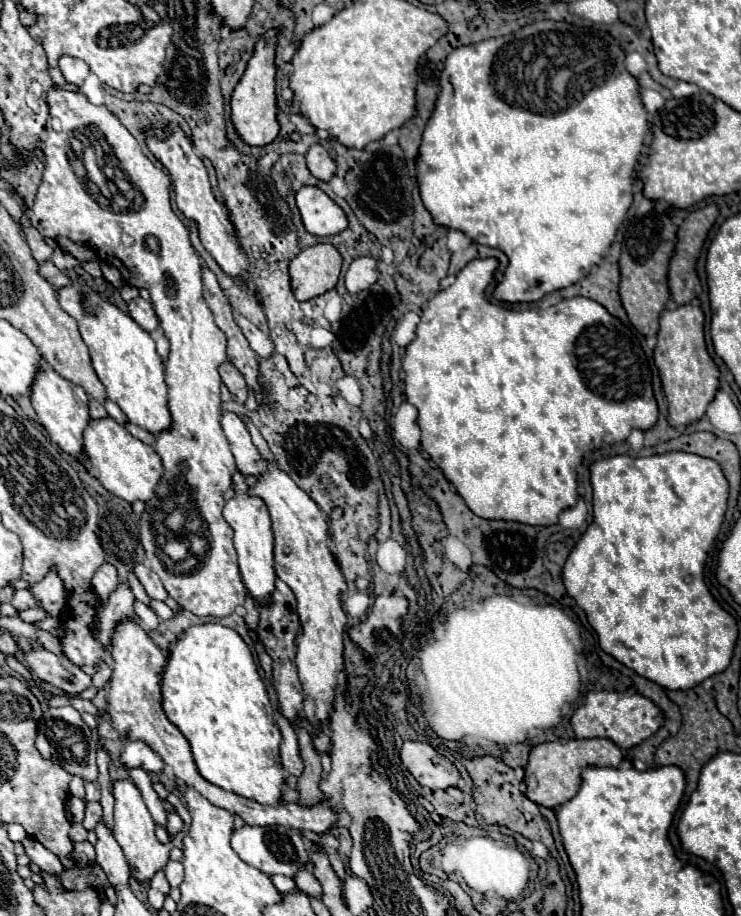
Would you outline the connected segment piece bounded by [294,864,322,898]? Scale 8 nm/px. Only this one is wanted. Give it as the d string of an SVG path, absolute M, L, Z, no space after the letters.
M312 864L300 868L300 872L296 874L294 882L296 882L298 888L300 888L304 894L308 894L308 896L318 896L318 898L322 896L320 882L318 882L318 880L314 878L314 874L312 874Z

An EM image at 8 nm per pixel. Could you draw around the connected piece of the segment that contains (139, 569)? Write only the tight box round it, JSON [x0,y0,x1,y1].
[134,566,168,600]

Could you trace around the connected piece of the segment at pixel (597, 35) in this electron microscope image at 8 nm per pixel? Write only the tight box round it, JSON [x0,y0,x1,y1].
[416,20,648,304]

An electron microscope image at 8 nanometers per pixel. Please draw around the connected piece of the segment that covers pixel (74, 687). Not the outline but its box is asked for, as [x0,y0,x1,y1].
[26,650,92,694]

